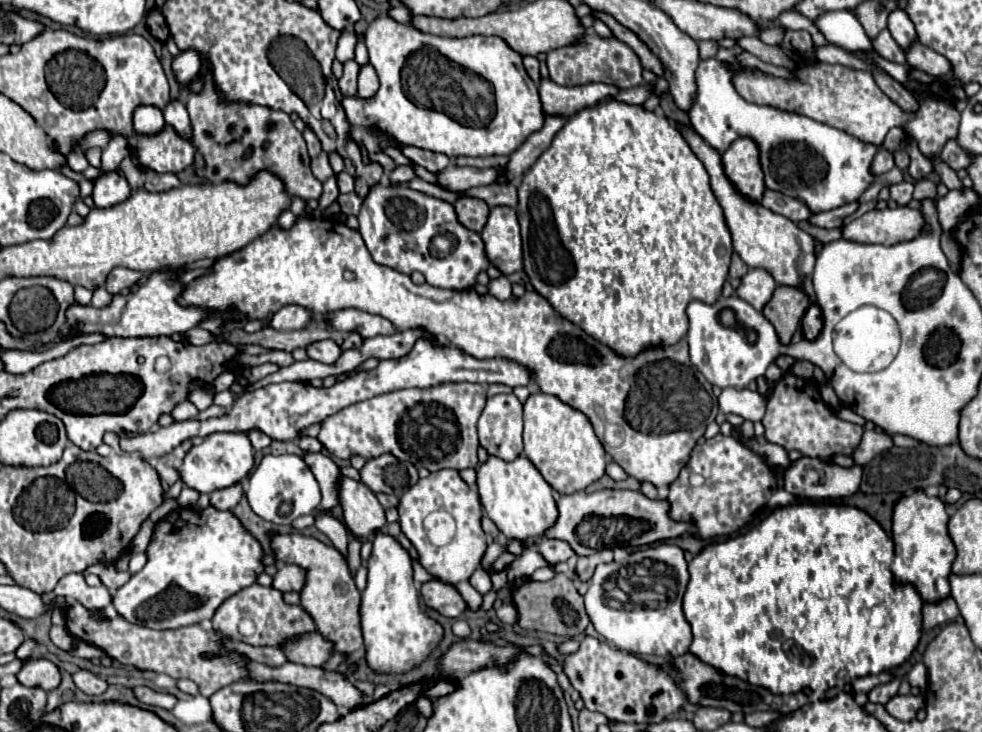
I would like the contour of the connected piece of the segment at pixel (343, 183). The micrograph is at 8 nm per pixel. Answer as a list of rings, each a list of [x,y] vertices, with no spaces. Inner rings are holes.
[[[346,171],[338,173],[338,189],[340,189],[340,193],[352,193],[354,191],[354,177]]]

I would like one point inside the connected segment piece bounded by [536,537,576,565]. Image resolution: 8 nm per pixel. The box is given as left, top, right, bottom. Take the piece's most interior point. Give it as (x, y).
(554, 551)

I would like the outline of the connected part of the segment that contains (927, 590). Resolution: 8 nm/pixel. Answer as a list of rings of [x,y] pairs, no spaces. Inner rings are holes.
[[[916,491],[910,497],[902,497],[894,507],[892,539],[896,545],[896,557],[892,563],[894,579],[914,585],[922,603],[938,603],[950,597],[950,567],[956,557],[954,543],[946,531],[948,513],[946,505],[938,497],[926,497]]]

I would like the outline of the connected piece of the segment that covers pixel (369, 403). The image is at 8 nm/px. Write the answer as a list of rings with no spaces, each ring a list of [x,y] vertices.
[[[442,383],[430,389],[400,389],[358,401],[326,417],[318,441],[338,459],[350,459],[352,455],[374,459],[390,453],[400,461],[412,461],[414,467],[424,467],[430,473],[440,469],[476,469],[476,421],[484,403],[486,389],[478,383]]]

